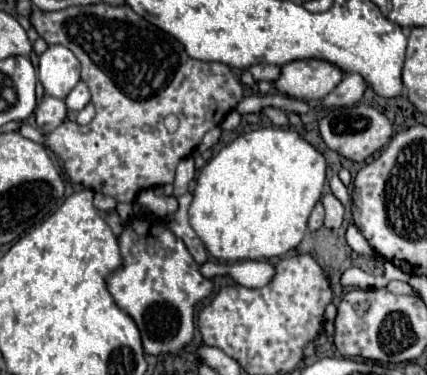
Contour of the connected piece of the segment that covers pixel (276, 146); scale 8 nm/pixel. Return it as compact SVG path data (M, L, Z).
M258 128L218 152L202 168L190 204L190 224L218 262L278 258L300 244L308 228L308 216L322 196L326 182L326 158L294 128Z

